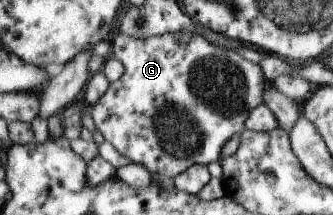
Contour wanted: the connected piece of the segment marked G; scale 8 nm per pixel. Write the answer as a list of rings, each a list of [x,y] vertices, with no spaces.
[[[177,31],[175,33],[163,33],[163,35],[153,35],[147,39],[137,39],[131,35],[123,35],[119,33],[114,37],[111,43],[111,55],[115,56],[123,63],[123,75],[117,81],[109,82],[109,87],[105,91],[105,95],[101,95],[97,99],[97,103],[87,103],[86,100],[79,100],[71,103],[60,115],[63,117],[63,133],[61,137],[66,137],[68,140],[74,140],[81,135],[81,119],[83,115],[91,115],[97,129],[102,133],[104,141],[109,141],[113,147],[123,156],[131,159],[135,163],[141,163],[149,169],[150,173],[155,173],[157,176],[165,175],[165,177],[177,177],[192,165],[209,165],[209,163],[219,162],[221,159],[222,146],[235,134],[241,134],[245,129],[245,122],[250,111],[254,107],[259,107],[265,101],[265,83],[267,79],[259,67],[259,63],[241,57],[235,49],[221,47],[220,45],[209,42],[198,33],[191,31]]]

